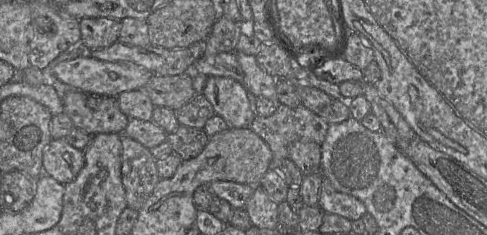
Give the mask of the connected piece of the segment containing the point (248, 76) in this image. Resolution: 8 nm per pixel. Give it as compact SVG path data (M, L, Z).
M236 52L236 58L243 72L242 85L256 97L277 101L276 78L262 68L254 55Z

